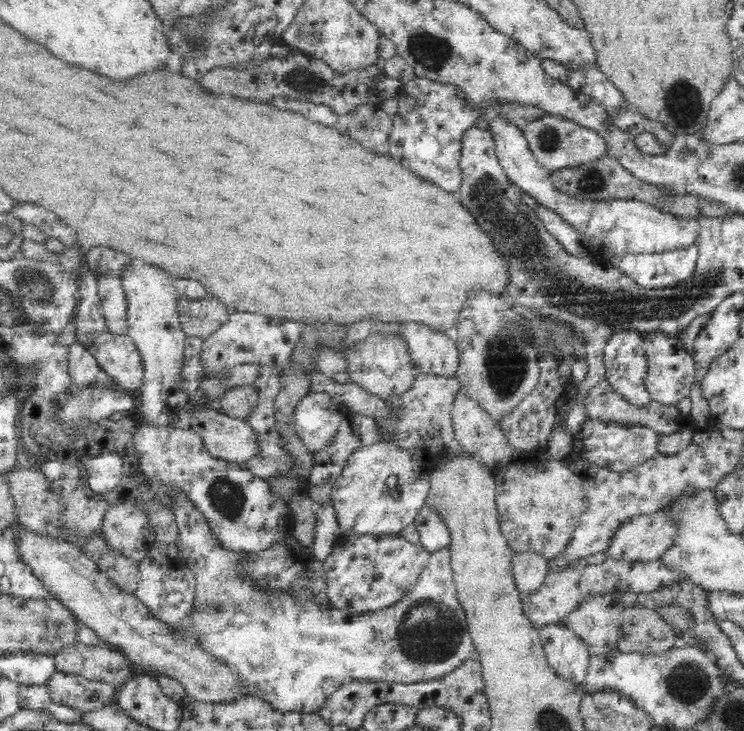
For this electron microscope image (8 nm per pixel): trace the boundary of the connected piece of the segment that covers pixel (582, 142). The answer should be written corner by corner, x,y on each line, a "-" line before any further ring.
546,114
541,119
529,122
521,129
525,132
534,157
550,172
601,159
609,149
605,138
597,130
562,118
560,115

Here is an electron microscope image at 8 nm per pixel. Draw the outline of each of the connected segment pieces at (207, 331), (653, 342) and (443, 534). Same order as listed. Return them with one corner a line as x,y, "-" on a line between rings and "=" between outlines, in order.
212,296
202,300
179,297
177,310
179,322
187,337
194,336
204,340
214,334
230,317
227,307
=
668,330
646,333
646,349
648,358
648,372
646,388
651,399
664,404
676,405
682,398
689,396
695,385
695,362
690,349
678,336
672,336
=
424,504
418,510
414,523
421,536
421,544
429,553
451,544
451,532
440,508

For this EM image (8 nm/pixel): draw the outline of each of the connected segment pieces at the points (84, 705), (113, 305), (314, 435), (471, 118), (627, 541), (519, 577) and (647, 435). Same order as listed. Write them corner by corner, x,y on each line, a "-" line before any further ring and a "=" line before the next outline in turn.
58,671
50,674
46,685
56,704
79,708
84,712
114,704
117,691
117,688
107,682
=
99,276
97,292
110,332
124,335
128,323
128,298
120,277
=
311,391
300,400
294,419
298,434
311,453
330,444
341,424
341,410
342,404
328,391
=
415,77
404,83
397,100
398,111
388,135
388,155
442,190
451,193
459,190
464,180
461,167
463,136
469,128
477,126
482,109
469,102
455,84
425,77
=
664,511
634,515
616,528
604,553
606,557
615,561
650,563
652,560
659,560
666,553
666,548
672,544
672,536
674,536
674,523
666,517
=
539,550
513,554
513,575
521,593
536,592
548,574
550,559
=
600,419
590,420
578,432
575,432
575,437
578,438
576,450
582,459
586,458
590,463
616,472
626,472
660,453
660,432
645,425
629,426
606,423

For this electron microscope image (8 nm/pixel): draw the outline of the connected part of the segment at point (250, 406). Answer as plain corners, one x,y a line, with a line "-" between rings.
242,384
242,386
228,387
222,394
222,413
234,419
247,420
258,412
258,386

